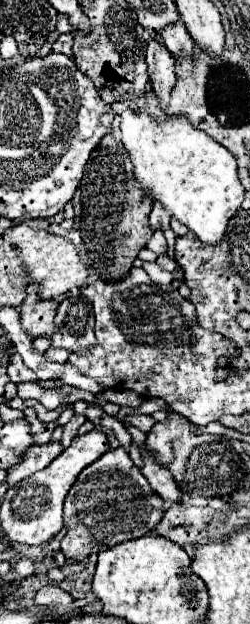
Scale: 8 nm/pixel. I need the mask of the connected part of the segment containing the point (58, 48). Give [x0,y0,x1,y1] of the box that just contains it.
[52,34,72,56]

